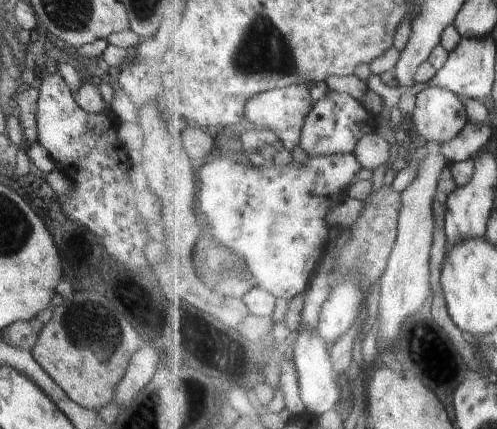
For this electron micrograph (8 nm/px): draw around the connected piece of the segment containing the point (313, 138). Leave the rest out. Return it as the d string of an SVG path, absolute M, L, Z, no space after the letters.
M329 91L318 101L310 113L304 127L301 147L310 155L350 154L356 152L360 141L376 131L376 121L368 109L352 95Z

